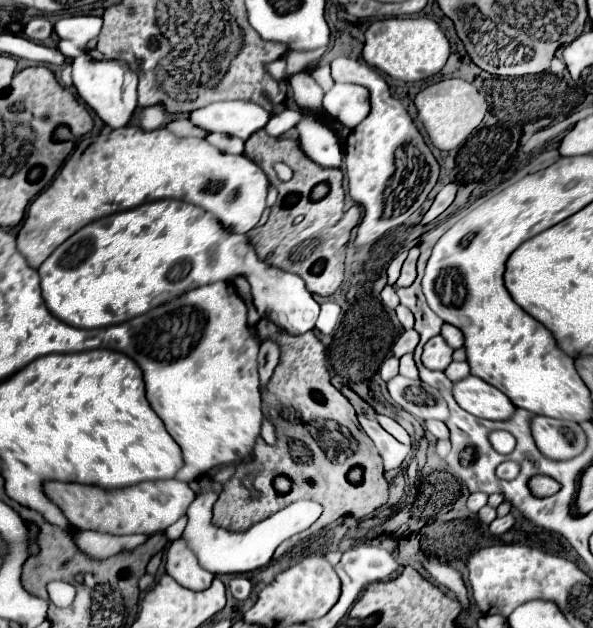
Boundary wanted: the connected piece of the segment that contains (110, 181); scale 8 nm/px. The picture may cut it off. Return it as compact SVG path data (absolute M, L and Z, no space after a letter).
M123 126L107 138L77 144L51 186L31 202L17 234L17 250L31 268L39 268L61 242L85 224L157 198L191 202L211 212L225 230L247 234L267 206L267 186L265 172L243 154L223 154L203 138L177 138L165 128L145 132L139 126Z

